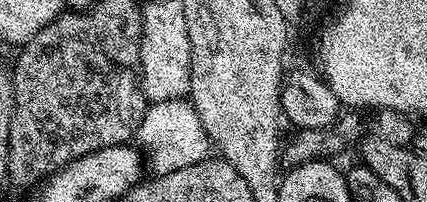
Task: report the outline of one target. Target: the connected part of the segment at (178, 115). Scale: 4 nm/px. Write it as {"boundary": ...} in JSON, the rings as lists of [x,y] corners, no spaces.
{"boundary":[[[188,98],[153,103],[144,113],[135,139],[140,140],[141,149],[149,148],[152,151],[152,168],[156,176],[182,170],[182,166],[194,166],[194,162],[202,162],[210,156],[208,135],[198,118],[196,107]]]}

